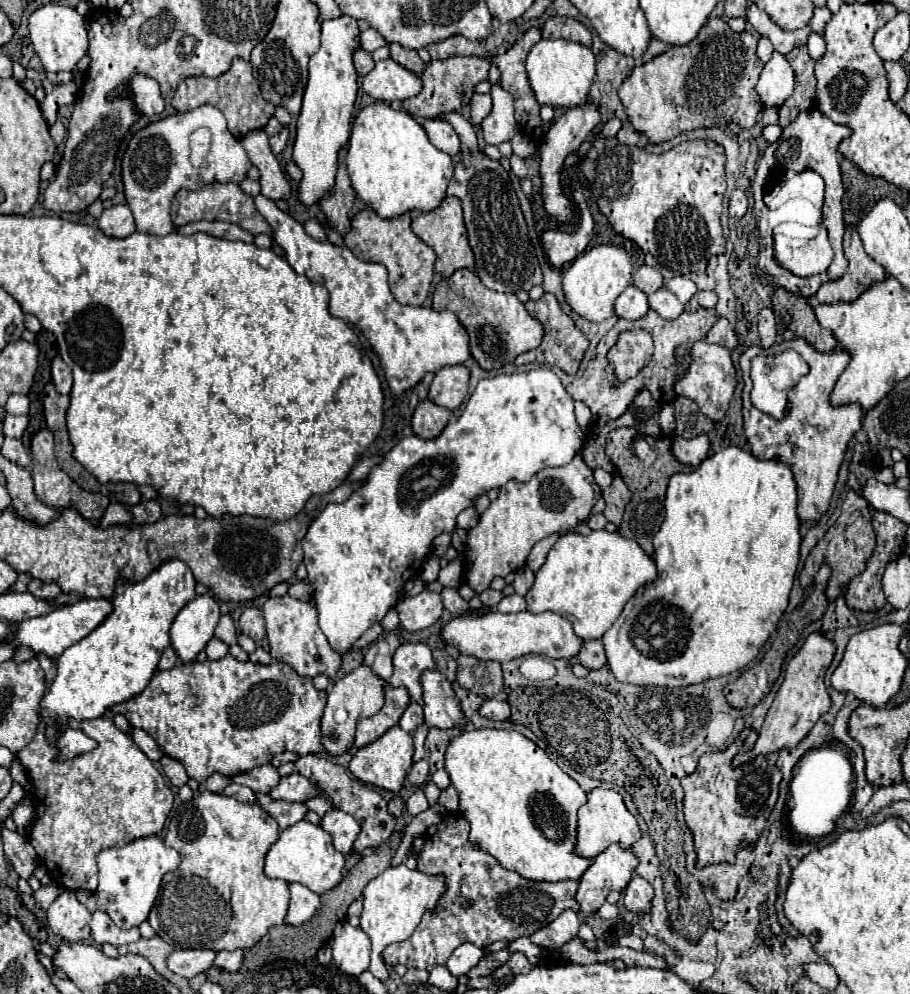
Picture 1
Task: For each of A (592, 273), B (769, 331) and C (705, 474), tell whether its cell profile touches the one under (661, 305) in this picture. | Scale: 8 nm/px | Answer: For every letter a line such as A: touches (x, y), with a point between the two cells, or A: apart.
A: apart
B: apart
C: apart

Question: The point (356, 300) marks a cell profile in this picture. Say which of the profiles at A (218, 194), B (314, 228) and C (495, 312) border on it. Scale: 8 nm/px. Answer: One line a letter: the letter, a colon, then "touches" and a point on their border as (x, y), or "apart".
A: touches (262, 215)
B: touches (310, 235)
C: touches (461, 325)

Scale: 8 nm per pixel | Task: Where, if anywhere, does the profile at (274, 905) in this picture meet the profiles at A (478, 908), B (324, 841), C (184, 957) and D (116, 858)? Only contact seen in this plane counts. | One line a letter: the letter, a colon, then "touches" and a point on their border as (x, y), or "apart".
A: apart
B: touches (264, 862)
C: touches (197, 948)
D: touches (174, 850)

